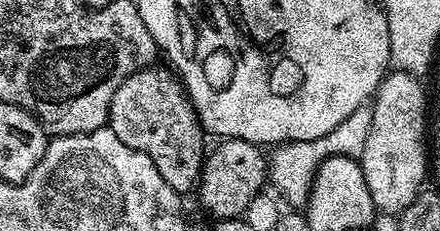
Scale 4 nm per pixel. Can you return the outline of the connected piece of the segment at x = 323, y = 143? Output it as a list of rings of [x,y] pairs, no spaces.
[[[364,105],[353,109],[353,113],[349,113],[349,117],[345,117],[345,121],[341,121],[341,125],[337,125],[337,129],[333,129],[333,133],[329,133],[325,137],[317,137],[313,141],[278,144],[272,150],[275,152],[269,155],[270,186],[275,186],[295,206],[292,208],[302,208],[310,197],[314,177],[318,173],[323,160],[332,155],[362,156],[365,149],[365,137],[369,137],[370,124],[371,108]]]

